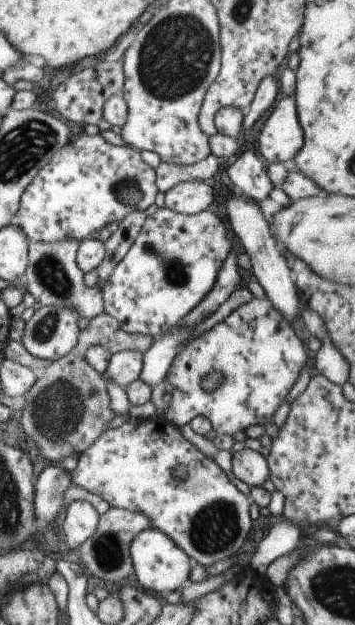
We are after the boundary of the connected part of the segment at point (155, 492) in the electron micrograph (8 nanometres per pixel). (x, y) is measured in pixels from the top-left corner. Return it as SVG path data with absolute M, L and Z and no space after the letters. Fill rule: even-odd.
M161 416L131 419L117 428L105 430L79 455L73 478L76 485L99 495L111 508L145 514L153 528L170 537L191 559L205 567L241 553L253 527L247 496L231 483L213 459L203 455L183 437L179 427Z

